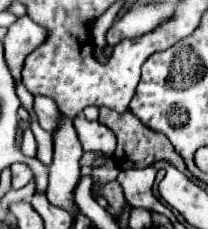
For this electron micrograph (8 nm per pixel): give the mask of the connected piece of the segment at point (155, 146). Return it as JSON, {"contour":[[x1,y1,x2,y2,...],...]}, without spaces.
{"contour":[[100,107,100,117,98,117,98,121,104,123,106,127,110,127,110,129,114,131,114,135,116,135,117,145,116,153,114,153,114,161,118,161,122,170,148,167,148,165,152,165,152,163,164,159,164,161,174,163,182,173,186,173,185,175,187,177,192,178,192,174,189,170,186,170,184,161,182,161,180,155,174,151,172,143,170,143,164,135,160,135,160,133,156,133,156,131,144,127,144,125,136,119,136,115,132,115,132,111,118,113,118,111,112,111,112,109,108,109,108,107]]}

